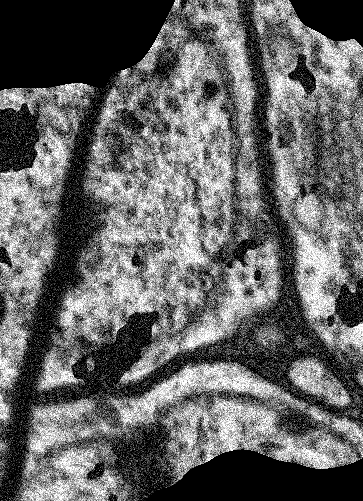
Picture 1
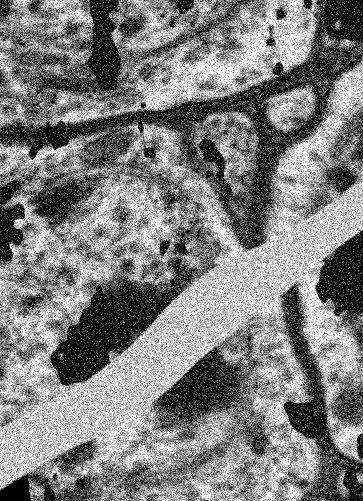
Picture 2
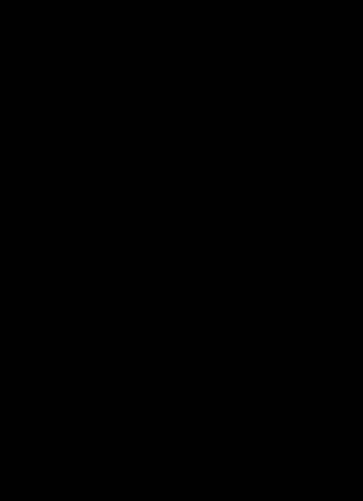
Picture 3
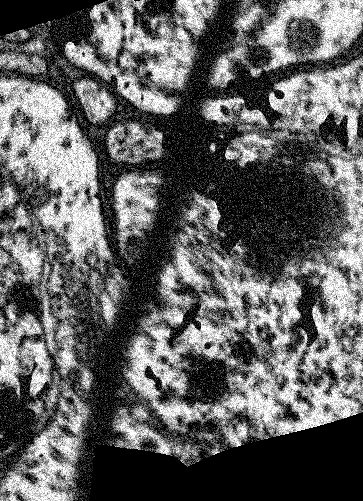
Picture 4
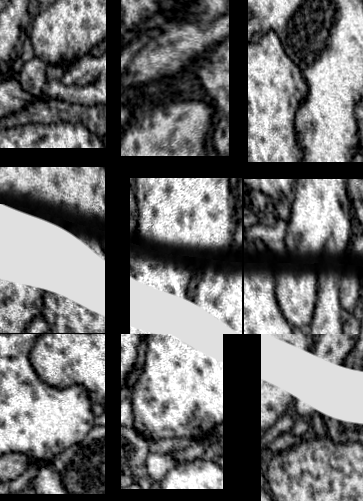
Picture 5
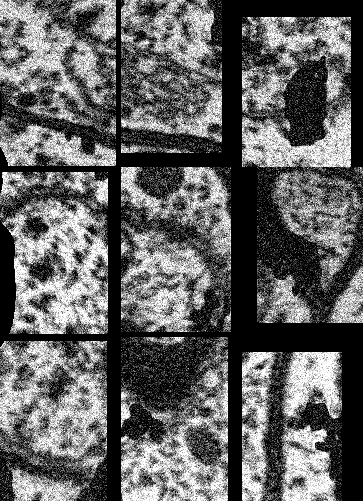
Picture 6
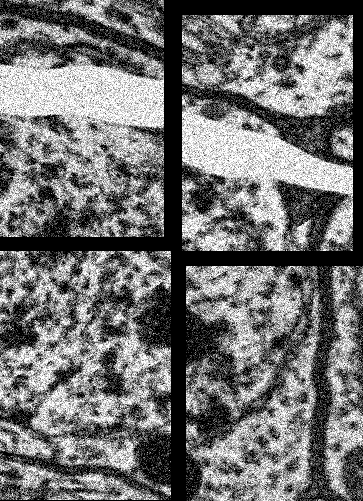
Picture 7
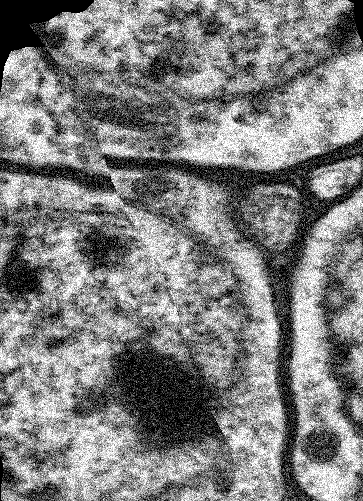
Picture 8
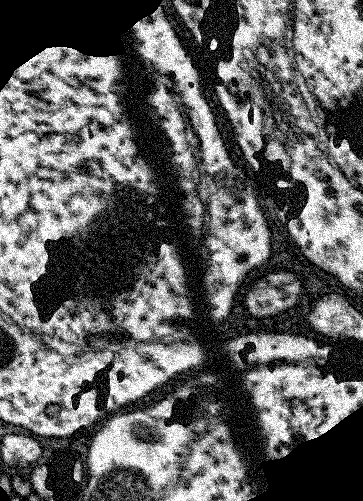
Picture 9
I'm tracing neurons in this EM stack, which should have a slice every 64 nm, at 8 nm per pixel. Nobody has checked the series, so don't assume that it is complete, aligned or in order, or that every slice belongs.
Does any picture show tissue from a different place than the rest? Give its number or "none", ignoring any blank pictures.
5

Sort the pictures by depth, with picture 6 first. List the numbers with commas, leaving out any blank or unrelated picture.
6, 2, 8, 4, 9, 1, 7

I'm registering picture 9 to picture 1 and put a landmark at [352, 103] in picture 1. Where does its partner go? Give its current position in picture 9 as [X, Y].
[289, 48]

